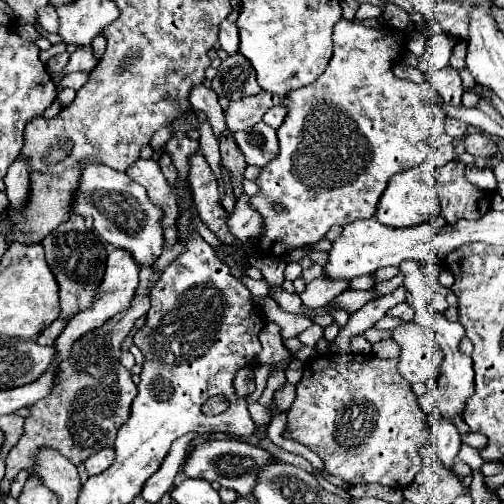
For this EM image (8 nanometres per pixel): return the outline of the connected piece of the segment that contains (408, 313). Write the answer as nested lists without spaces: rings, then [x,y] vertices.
[[[400,303],[400,305],[392,307],[392,309],[388,311],[388,315],[400,317],[400,319],[404,319],[404,321],[412,321],[412,319],[414,319],[414,309],[412,309],[408,303]]]

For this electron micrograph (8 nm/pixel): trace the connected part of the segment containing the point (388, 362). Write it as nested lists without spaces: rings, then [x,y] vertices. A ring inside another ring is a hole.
[[[324,353],[324,355],[316,355],[312,359],[308,359],[304,363],[302,369],[302,379],[296,383],[296,399],[288,411],[288,419],[286,419],[286,437],[306,445],[308,449],[312,449],[322,461],[324,461],[324,469],[334,475],[340,477],[342,481],[350,483],[350,485],[360,485],[360,483],[380,483],[386,487],[394,487],[394,489],[404,489],[408,487],[414,477],[420,473],[422,469],[422,457],[420,457],[420,449],[432,443],[432,435],[430,435],[430,427],[426,423],[426,417],[418,405],[416,395],[412,393],[410,385],[406,383],[406,379],[402,379],[398,375],[398,359],[380,359],[376,355],[336,355],[336,353]]]

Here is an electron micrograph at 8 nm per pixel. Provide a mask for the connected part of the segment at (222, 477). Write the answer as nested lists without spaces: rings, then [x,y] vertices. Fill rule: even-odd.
[[[206,441],[194,447],[184,461],[184,473],[194,479],[218,481],[222,487],[236,491],[238,495],[250,495],[254,491],[254,483],[258,483],[258,471],[270,463],[272,455],[262,447],[252,447],[240,441]]]

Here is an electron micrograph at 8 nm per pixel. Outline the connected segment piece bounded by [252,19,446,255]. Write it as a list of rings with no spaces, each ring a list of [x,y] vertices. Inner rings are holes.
[[[340,19],[334,27],[334,55],[326,71],[310,85],[286,95],[286,119],[278,127],[280,153],[258,177],[260,193],[252,205],[264,217],[264,235],[260,247],[272,255],[284,255],[290,249],[314,245],[324,239],[332,225],[346,225],[354,219],[374,217],[376,203],[394,173],[420,165],[428,151],[428,139],[444,133],[442,99],[430,85],[416,85],[398,79],[392,67],[408,53],[408,41],[402,31],[392,27],[362,27],[354,21]],[[274,203],[284,205],[284,213],[274,213]]]

